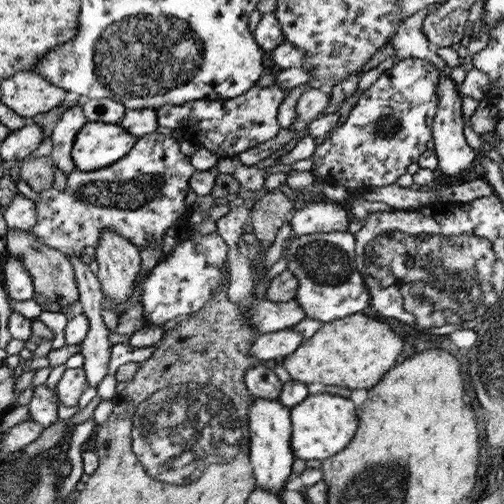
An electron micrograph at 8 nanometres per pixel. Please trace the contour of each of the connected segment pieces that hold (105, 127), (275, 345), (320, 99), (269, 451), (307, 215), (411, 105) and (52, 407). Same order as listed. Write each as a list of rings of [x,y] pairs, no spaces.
[[[86,123],[72,150],[74,166],[84,172],[111,166],[130,154],[138,141],[120,123]]]
[[[282,329],[276,332],[259,333],[251,353],[256,359],[272,364],[291,356],[305,338],[294,329]]]
[[[307,88],[300,96],[296,106],[297,120],[287,124],[288,130],[300,131],[312,119],[321,116],[325,111],[331,109],[331,96],[322,92],[320,88]]]
[[[255,398],[251,406],[251,461],[255,465],[256,486],[278,495],[292,474],[291,409],[280,400]]]
[[[322,201],[308,204],[303,210],[296,211],[294,217],[290,220],[290,226],[292,232],[296,235],[314,232],[346,232],[352,218],[353,216],[350,213],[350,210],[344,208],[339,202]]]
[[[407,58],[385,70],[360,96],[346,122],[328,133],[328,138],[316,146],[316,151],[311,156],[314,162],[311,173],[319,180],[345,186],[351,191],[396,183],[397,178],[407,172],[406,168],[410,164],[418,162],[420,155],[427,150],[426,144],[433,138],[438,82],[438,70],[428,59]]]
[[[46,383],[39,384],[33,388],[33,397],[28,405],[30,408],[30,419],[36,421],[43,428],[48,428],[56,423],[58,418],[59,396],[55,389],[51,389]]]

